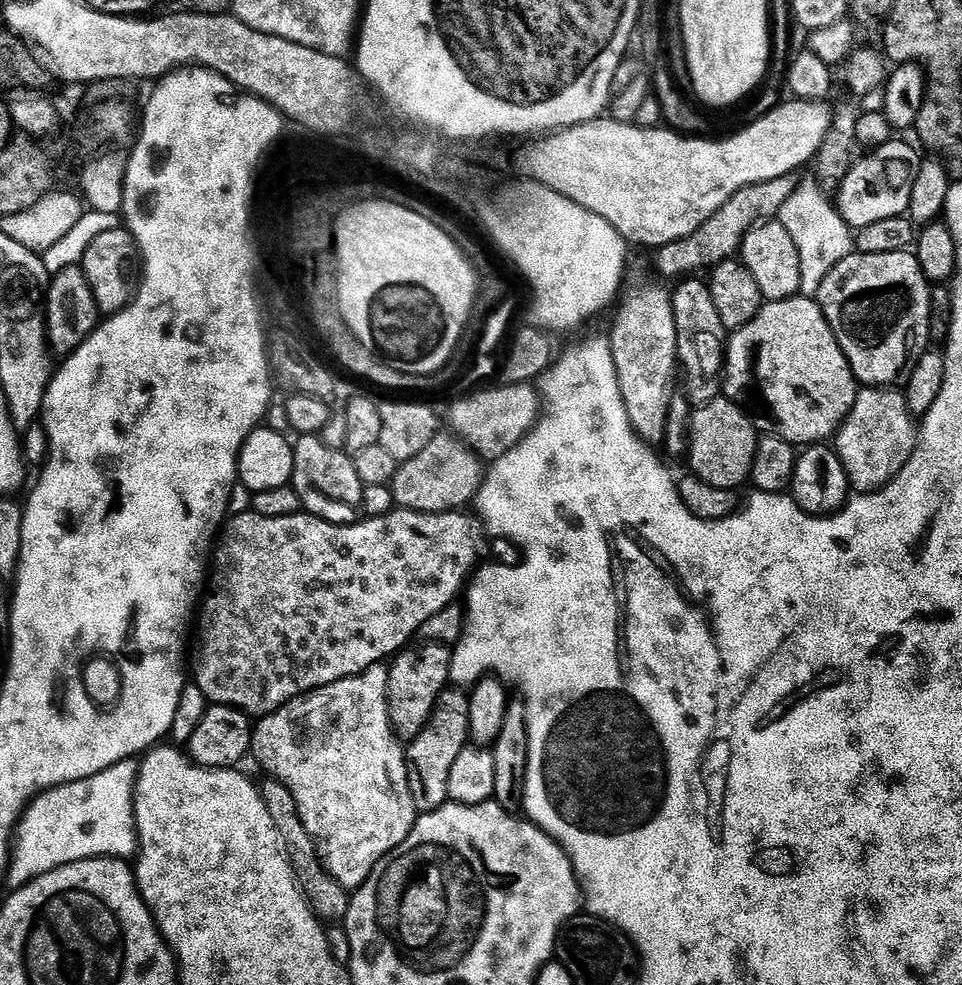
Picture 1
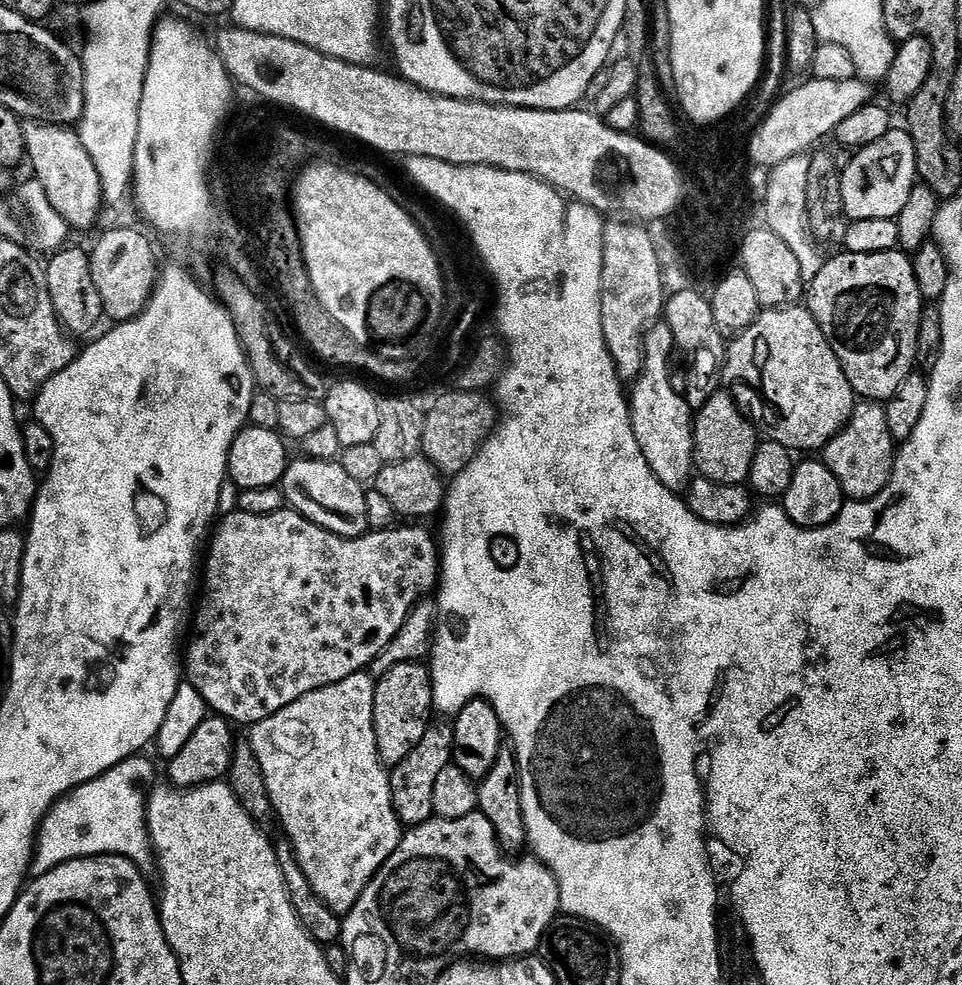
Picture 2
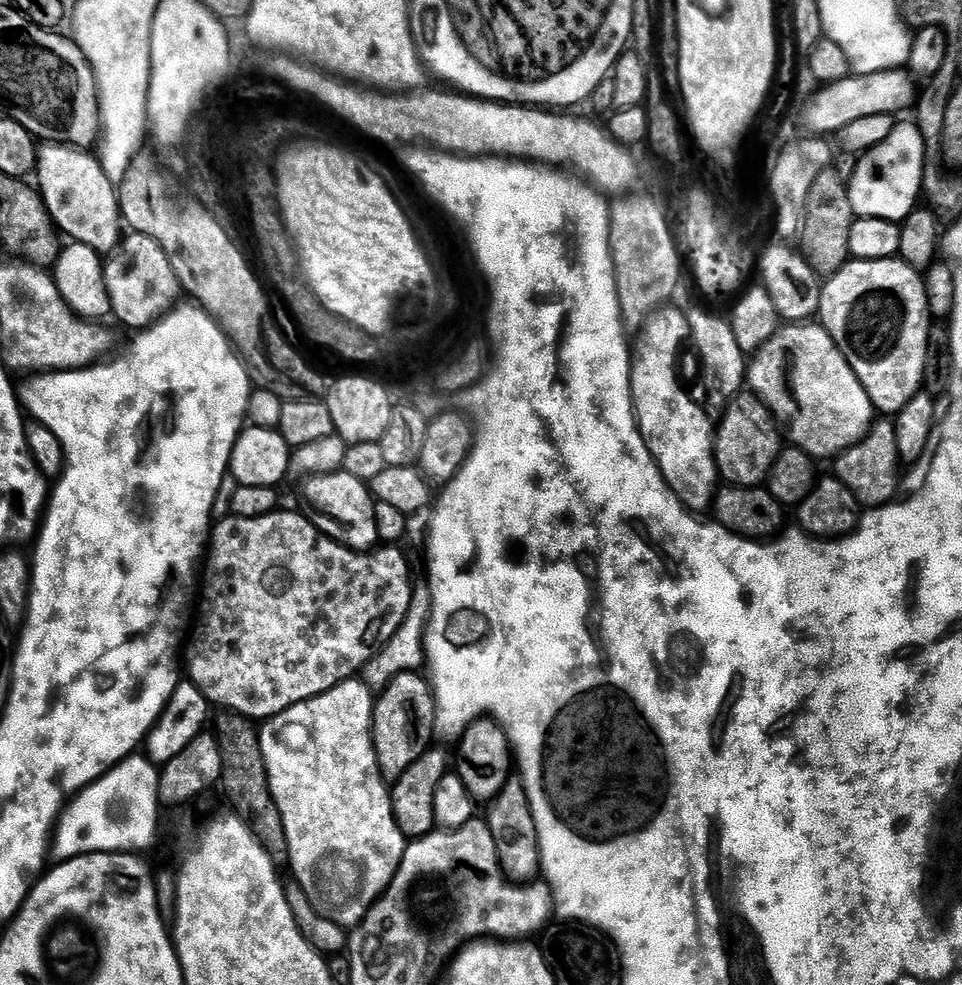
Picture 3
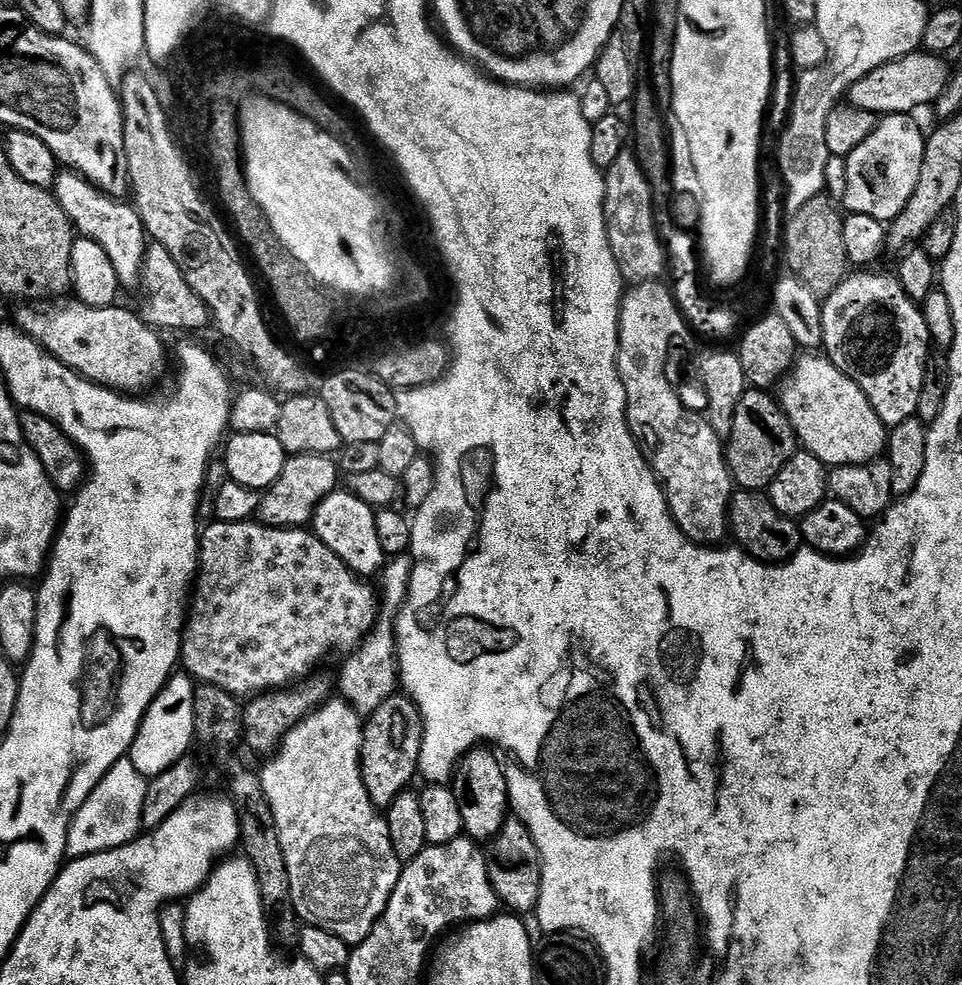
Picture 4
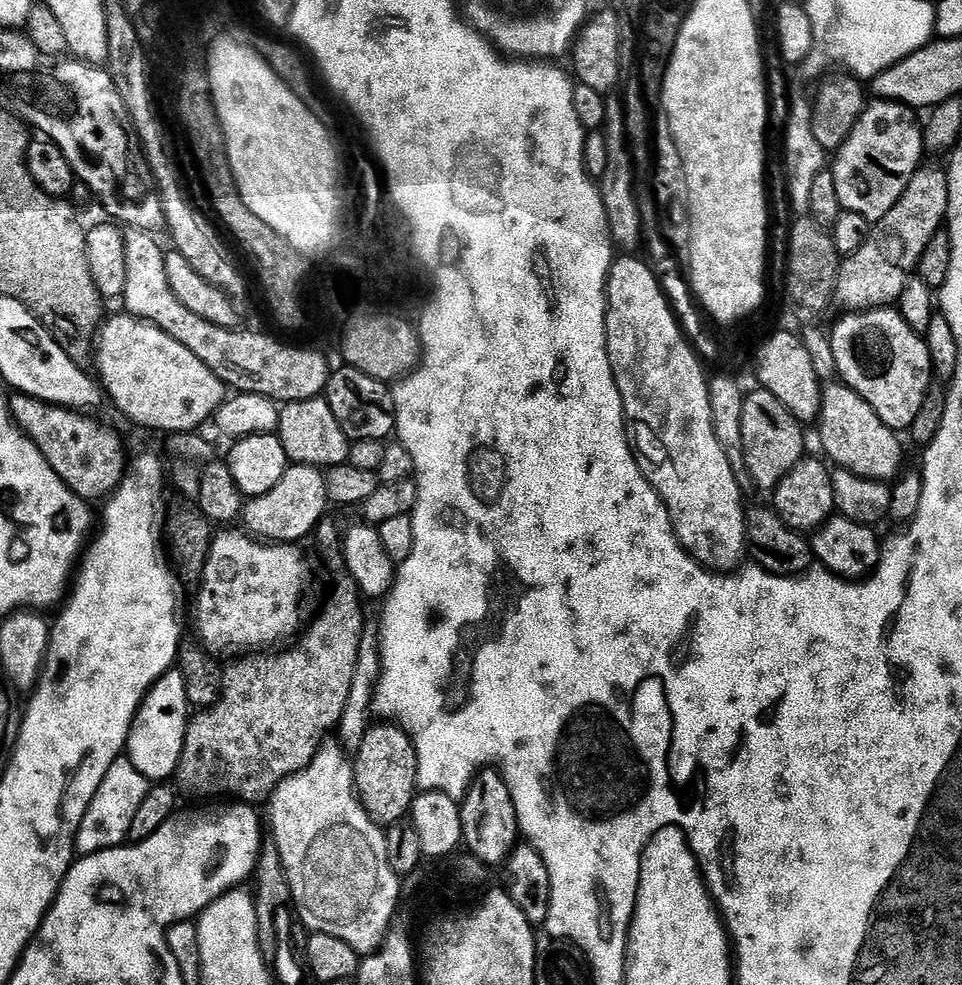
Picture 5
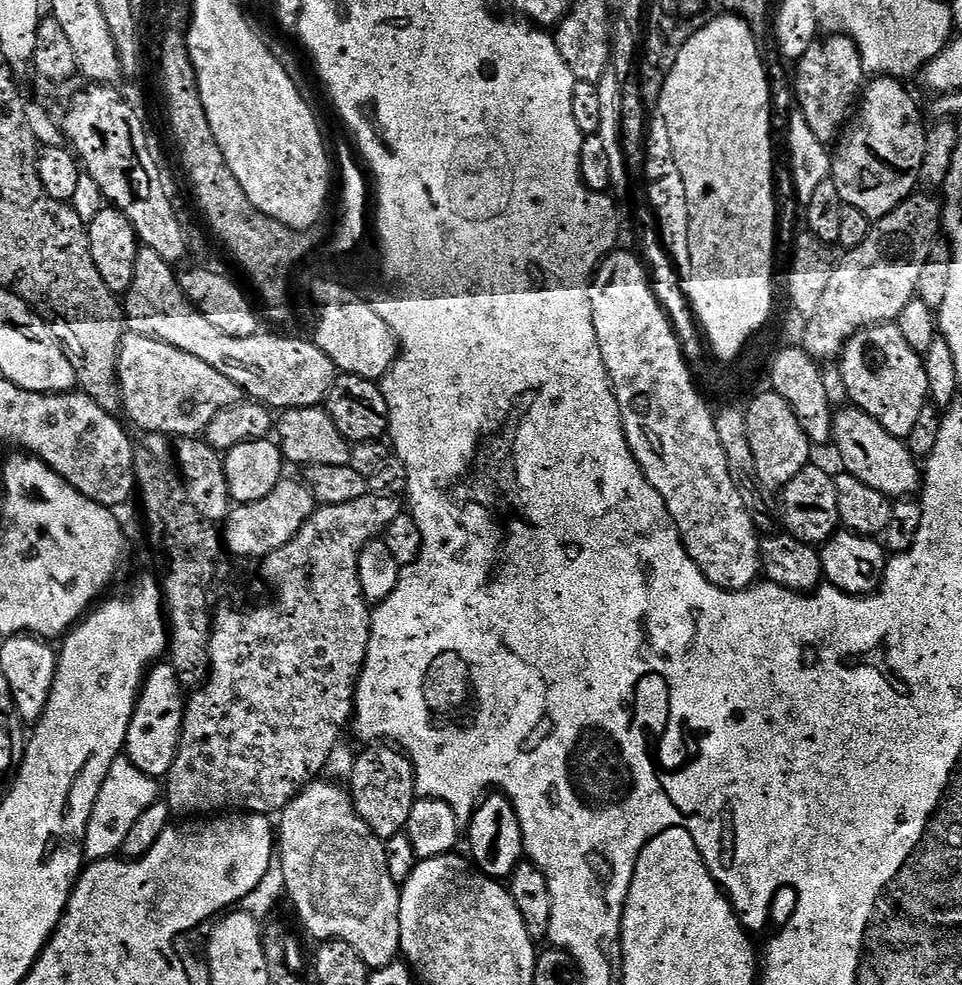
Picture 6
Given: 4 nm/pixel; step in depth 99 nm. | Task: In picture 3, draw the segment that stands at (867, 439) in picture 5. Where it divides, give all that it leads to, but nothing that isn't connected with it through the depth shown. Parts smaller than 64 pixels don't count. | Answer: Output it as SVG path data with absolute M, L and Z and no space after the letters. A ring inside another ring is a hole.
M792 322L781 327L751 357L747 365L746 384L772 411L787 435L788 432L792 435L791 443L813 458L835 458L846 449L853 448L867 436L874 423L874 409L862 382L858 382L854 370L850 370L846 358L819 322Z

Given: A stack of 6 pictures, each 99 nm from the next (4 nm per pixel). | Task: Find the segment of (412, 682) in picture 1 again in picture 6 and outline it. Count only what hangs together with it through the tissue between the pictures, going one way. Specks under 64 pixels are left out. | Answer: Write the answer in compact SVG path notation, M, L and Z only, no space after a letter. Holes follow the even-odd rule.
M368 746L364 753L357 755L350 767L352 773L352 788L350 799L356 815L368 823L372 833L387 842L391 836L403 833L408 826L408 815L414 801L417 799L416 778L412 771L412 762L401 749L395 746Z

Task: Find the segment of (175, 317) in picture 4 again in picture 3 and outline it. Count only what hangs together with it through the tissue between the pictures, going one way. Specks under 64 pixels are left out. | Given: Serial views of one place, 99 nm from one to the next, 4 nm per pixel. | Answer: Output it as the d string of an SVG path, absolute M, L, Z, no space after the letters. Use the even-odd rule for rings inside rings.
M132 234L123 237L119 248L107 257L104 277L115 319L120 319L135 330L147 330L177 307L179 300L176 299L182 296L182 289L166 250L151 242L136 244L135 239L137 237Z

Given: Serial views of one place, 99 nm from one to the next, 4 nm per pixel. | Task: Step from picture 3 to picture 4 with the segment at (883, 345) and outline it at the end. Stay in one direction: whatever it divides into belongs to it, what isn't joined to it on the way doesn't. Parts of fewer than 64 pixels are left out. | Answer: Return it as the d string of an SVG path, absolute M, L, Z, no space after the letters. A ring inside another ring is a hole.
M856 270L845 276L844 281L823 301L822 348L832 364L864 391L870 406L874 406L874 414L878 414L889 429L894 429L917 415L924 368L933 341L921 305L902 290L899 275L887 276L884 272L870 271L874 270Z

